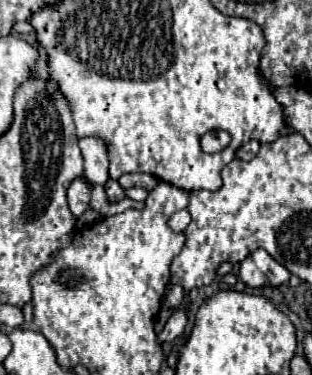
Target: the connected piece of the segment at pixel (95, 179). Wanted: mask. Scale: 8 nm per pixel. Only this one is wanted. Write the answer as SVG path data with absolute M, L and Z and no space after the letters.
M101 137L79 139L79 149L85 159L85 179L91 185L105 185L109 179L109 147Z

